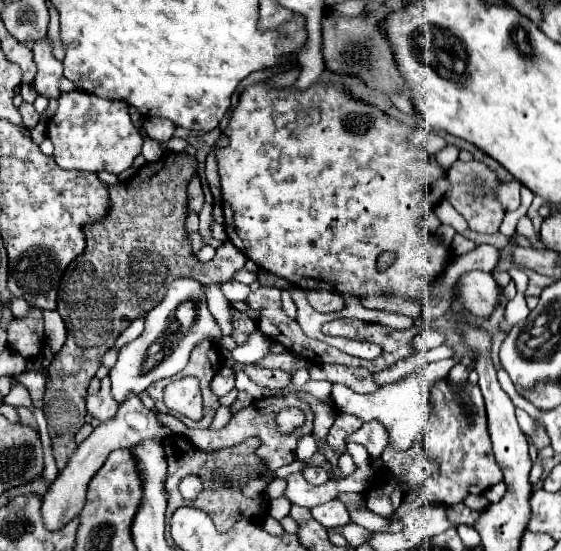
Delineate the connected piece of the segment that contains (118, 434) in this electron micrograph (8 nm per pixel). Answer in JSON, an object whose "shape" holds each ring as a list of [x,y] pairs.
{"shape":[[[130,394],[130,398],[126,398],[126,402],[122,402],[122,406],[118,408],[116,416],[110,418],[110,422],[102,422],[82,444],[78,444],[78,450],[70,456],[68,466],[58,474],[58,478],[52,482],[52,486],[48,488],[48,492],[44,494],[44,502],[42,502],[42,518],[48,530],[60,530],[64,524],[68,524],[74,514],[80,514],[86,502],[86,492],[88,492],[88,484],[94,478],[94,474],[102,468],[102,464],[106,462],[108,454],[112,450],[118,448],[130,448],[136,446],[144,440],[162,440],[164,436],[170,436],[172,432],[168,428],[160,428],[156,422],[156,416],[152,410],[148,410],[138,394]]]}

